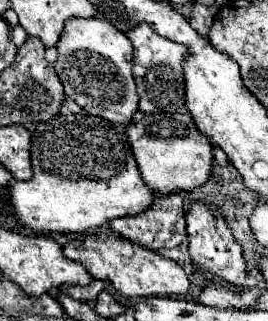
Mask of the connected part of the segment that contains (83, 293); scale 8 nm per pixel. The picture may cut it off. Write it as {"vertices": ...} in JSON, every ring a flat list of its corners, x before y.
{"vertices":[[93,279,89,285,85,285,85,287,81,287,81,285,69,285,67,287,67,295,69,297,73,297,73,299,79,299,79,301,95,301,97,299,97,295,101,293,105,289,105,281,101,281,101,279]]}

